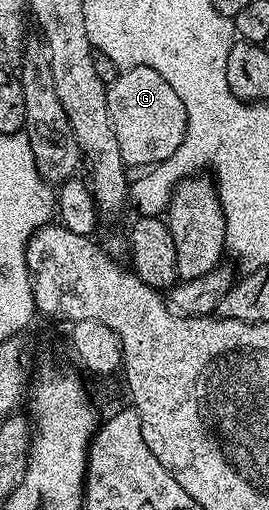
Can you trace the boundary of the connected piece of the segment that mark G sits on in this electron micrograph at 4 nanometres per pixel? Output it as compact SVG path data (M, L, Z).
M135 66L121 70L120 75L106 87L109 120L125 167L157 166L166 160L166 156L174 156L174 152L178 152L178 144L182 144L188 127L186 108L182 108L182 100L178 100L174 88L170 88L170 84L166 84L166 80L162 80L154 68Z

